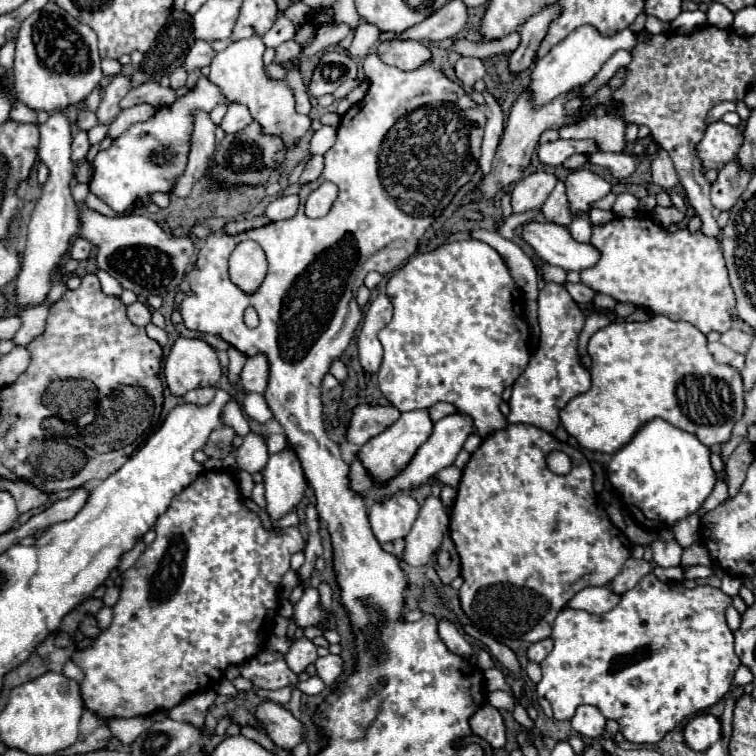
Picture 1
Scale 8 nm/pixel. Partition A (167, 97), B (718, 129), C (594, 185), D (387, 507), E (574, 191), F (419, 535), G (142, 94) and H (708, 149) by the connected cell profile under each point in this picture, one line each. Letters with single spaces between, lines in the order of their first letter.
A G
B H
C E
D
F

